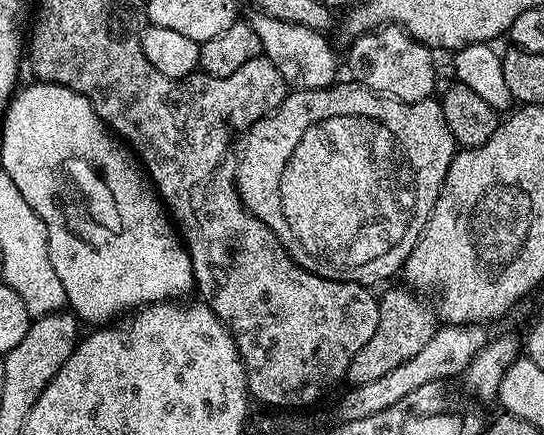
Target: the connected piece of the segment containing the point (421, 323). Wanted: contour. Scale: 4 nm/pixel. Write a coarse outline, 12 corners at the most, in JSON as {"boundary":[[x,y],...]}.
{"boundary":[[419,293],[379,295],[378,328],[350,360],[353,387],[426,348],[438,319]]}

